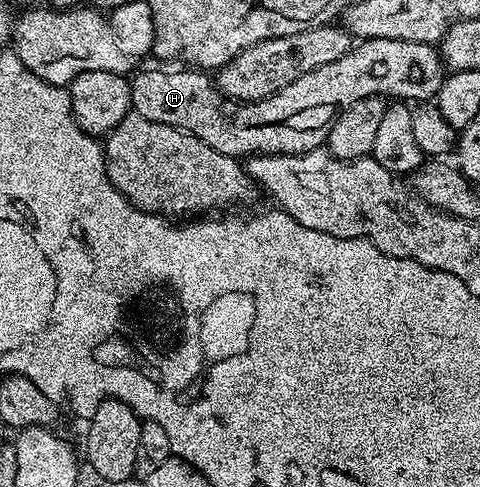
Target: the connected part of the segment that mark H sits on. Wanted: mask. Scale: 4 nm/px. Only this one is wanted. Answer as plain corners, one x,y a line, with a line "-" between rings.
389,38
365,40
356,43
337,62
297,78
269,98
243,103
224,98
212,77
210,80
210,75
199,70
143,71
136,71
130,81
134,112
193,134
221,154
247,158
252,154
296,156
298,152
311,152
326,141
335,117
343,109
370,96
398,97
395,95
405,91
410,80
419,80
423,102
434,101
441,90
445,65
429,44

